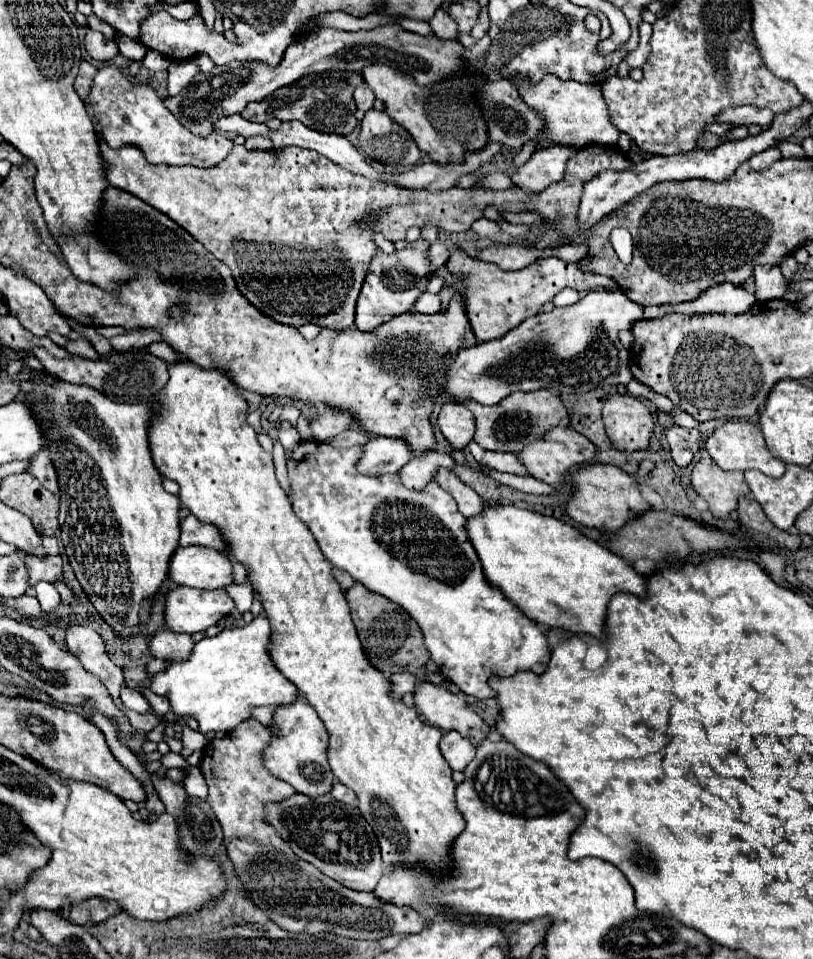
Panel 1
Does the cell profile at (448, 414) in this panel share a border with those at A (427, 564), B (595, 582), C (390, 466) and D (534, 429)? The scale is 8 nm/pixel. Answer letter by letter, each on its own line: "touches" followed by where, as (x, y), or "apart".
A: apart
B: apart
C: apart
D: touches (473, 418)

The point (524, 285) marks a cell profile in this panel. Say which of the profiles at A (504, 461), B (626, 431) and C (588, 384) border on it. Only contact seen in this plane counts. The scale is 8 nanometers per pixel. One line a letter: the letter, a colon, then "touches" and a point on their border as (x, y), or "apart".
A: apart
B: apart
C: touches (511, 329)

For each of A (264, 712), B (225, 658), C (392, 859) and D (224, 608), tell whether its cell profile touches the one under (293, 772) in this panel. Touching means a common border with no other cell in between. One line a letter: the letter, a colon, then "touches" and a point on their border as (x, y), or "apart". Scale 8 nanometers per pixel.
A: touches (273, 717)
B: touches (287, 704)
C: touches (328, 740)
D: apart

